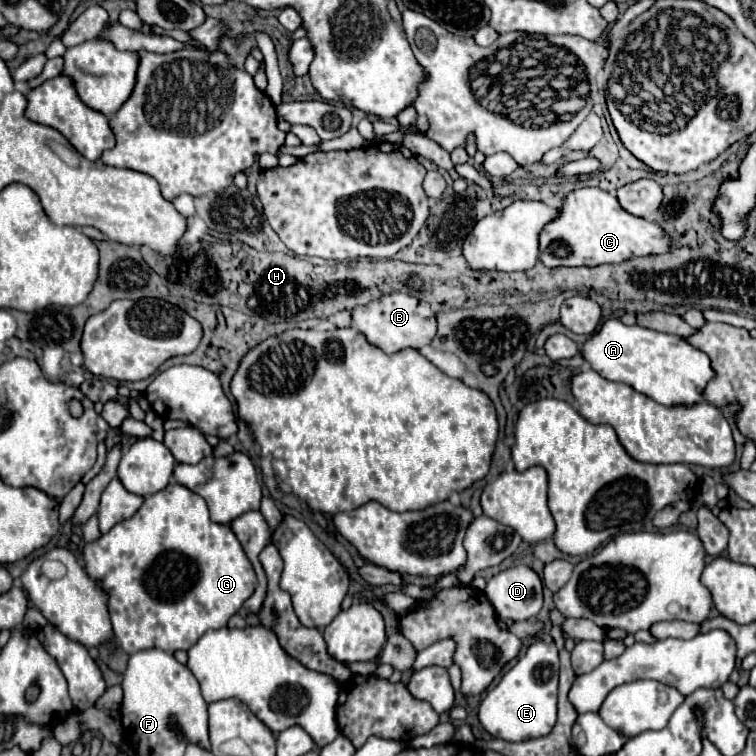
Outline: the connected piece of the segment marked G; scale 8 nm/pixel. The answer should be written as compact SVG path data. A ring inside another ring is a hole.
M169 483L163 491L145 497L133 519L121 521L97 541L85 543L83 559L87 575L95 577L109 593L113 633L129 655L151 647L169 653L189 651L205 631L225 627L257 587L255 571L231 527L213 523L205 499L179 483Z

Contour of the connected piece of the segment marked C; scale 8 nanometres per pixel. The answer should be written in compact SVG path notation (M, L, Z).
M583 187L571 191L559 209L559 217L543 227L539 249L541 261L547 267L597 267L605 263L617 265L633 257L669 253L671 237L655 221L627 213L615 193Z

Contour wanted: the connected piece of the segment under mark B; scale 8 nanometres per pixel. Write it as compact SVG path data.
M389 293L367 305L359 305L351 311L351 319L353 327L359 329L371 345L383 349L385 353L397 353L407 347L421 349L433 341L437 331L435 313L429 303L407 293Z

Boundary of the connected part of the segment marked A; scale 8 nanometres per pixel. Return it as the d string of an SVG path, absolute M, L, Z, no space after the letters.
M605 319L583 343L581 357L593 371L609 381L621 381L635 391L663 405L693 405L703 401L701 391L713 379L709 357L685 343L679 335L667 335L639 325L623 325L619 319Z

